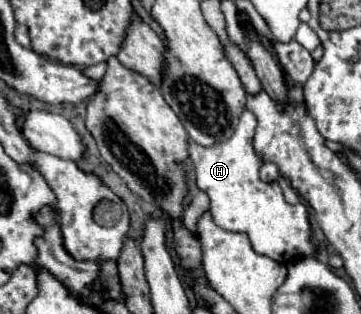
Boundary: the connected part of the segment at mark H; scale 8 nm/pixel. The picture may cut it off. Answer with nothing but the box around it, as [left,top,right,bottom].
[188,111,314,265]

